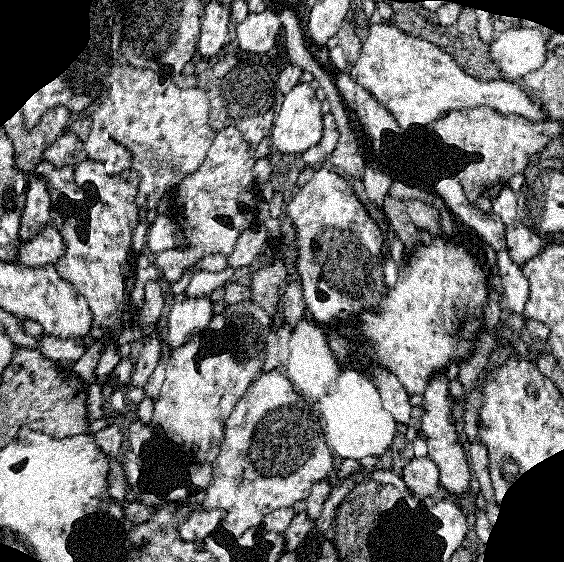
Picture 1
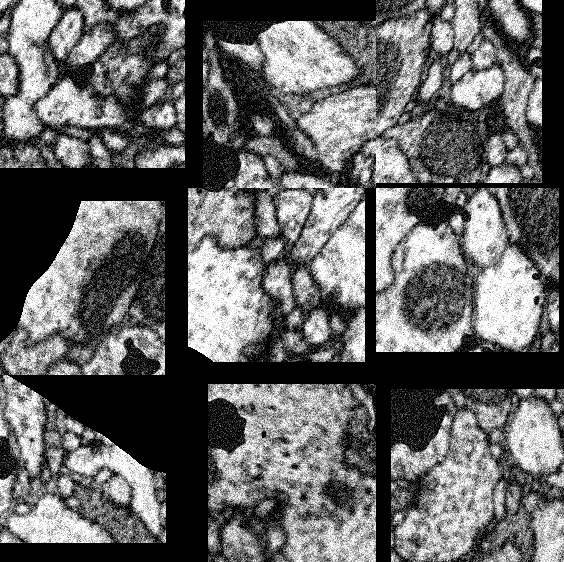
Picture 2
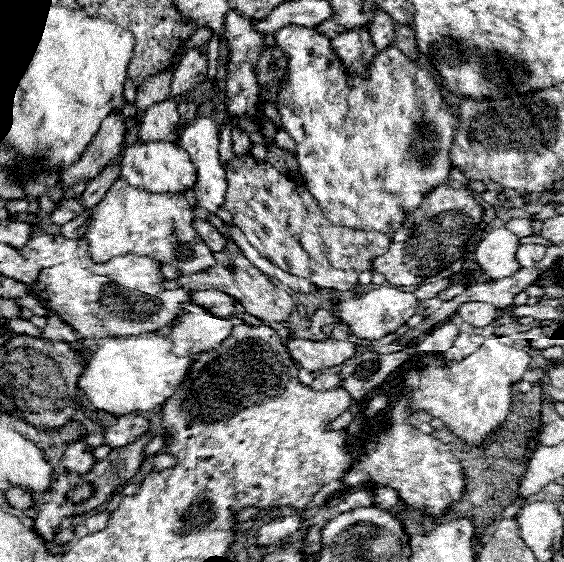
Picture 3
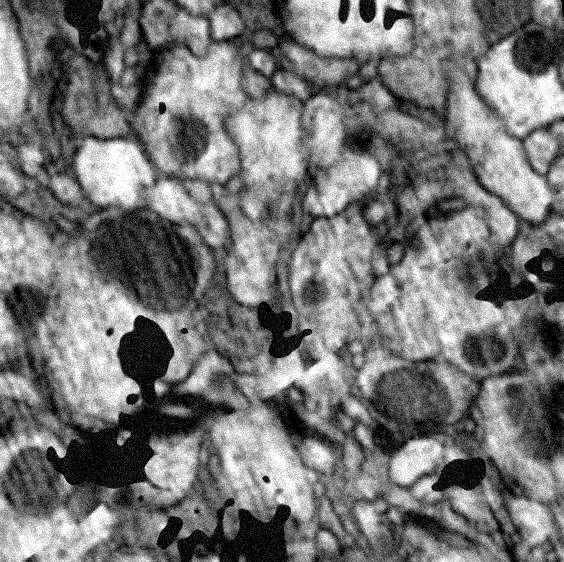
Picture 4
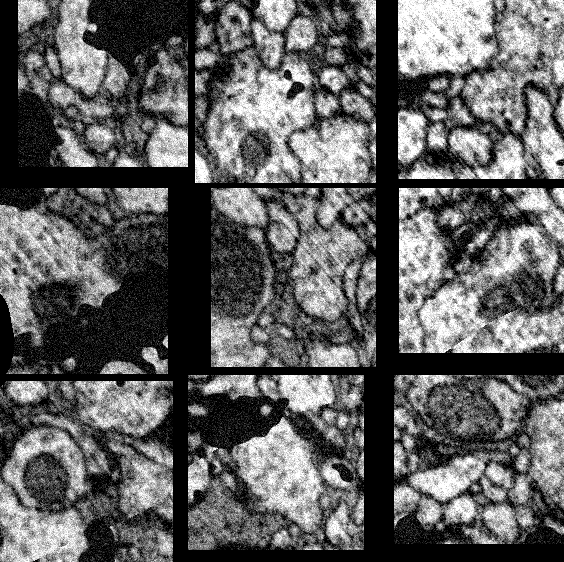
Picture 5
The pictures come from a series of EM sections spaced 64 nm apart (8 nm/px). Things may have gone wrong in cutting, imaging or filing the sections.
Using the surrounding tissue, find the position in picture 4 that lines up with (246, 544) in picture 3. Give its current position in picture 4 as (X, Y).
(7, 368)

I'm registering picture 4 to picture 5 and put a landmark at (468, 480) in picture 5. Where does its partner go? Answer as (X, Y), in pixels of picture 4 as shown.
(425, 462)

